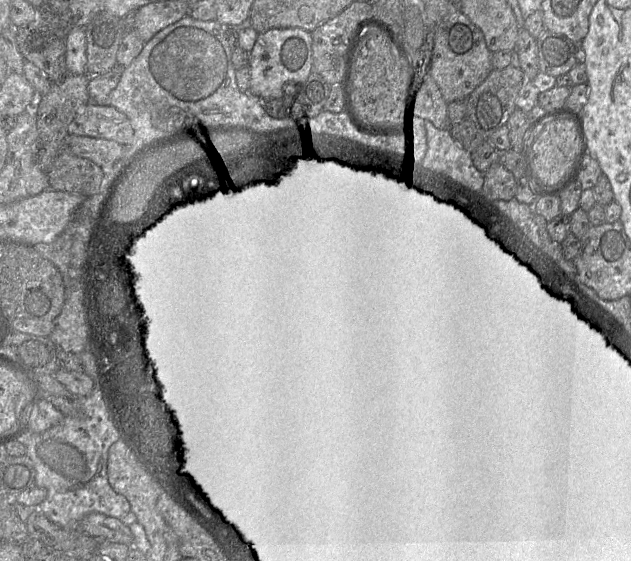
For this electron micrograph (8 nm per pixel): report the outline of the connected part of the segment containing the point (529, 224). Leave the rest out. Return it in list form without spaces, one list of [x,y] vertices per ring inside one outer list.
[[[515,197],[510,200],[491,199],[519,228],[521,228],[538,246],[545,248],[550,239],[545,229],[547,222],[533,209],[533,203],[527,204],[518,201]]]

